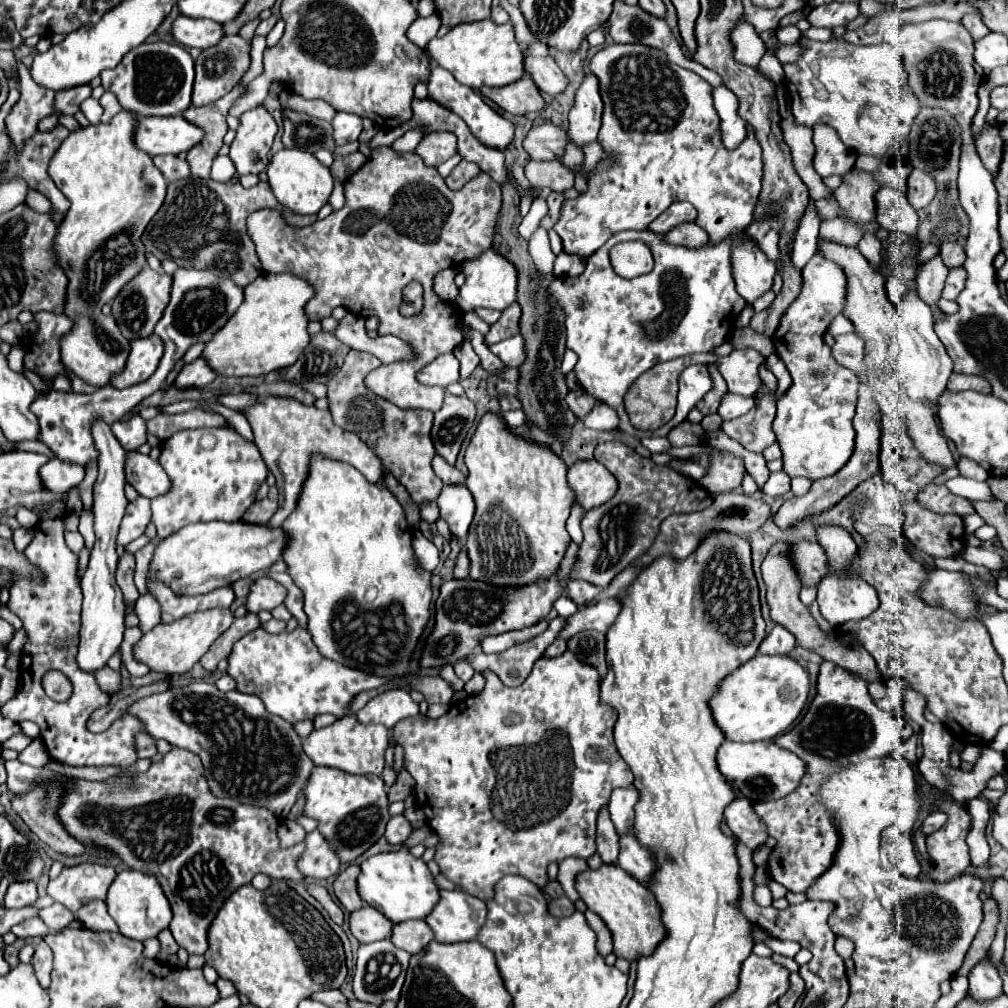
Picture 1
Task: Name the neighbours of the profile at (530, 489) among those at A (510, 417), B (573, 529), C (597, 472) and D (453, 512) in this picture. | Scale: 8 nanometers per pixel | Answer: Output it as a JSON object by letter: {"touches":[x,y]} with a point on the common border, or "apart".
{"A":{"touches":[506,422]},"B":{"touches":[565,522]},"C":{"touches":[570,487]},"D":{"touches":[474,508]}}

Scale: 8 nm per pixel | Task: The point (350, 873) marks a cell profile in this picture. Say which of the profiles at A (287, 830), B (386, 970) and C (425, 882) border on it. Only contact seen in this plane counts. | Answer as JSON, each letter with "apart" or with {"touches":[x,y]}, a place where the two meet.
{"A":"apart","B":"apart","C":{"touches":[357,885]}}

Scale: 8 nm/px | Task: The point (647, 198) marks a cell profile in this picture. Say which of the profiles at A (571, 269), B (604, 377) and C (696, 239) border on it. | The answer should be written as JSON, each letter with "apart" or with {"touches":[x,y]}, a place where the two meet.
{"A":{"touches":[574,254]},"B":{"touches":[611,238]},"C":{"touches":[703,230]}}

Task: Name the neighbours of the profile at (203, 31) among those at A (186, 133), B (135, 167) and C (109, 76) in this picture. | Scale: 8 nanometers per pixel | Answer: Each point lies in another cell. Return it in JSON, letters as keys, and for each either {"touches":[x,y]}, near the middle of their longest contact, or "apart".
{"A":"apart","B":"apart","C":{"touches":[181,44]}}

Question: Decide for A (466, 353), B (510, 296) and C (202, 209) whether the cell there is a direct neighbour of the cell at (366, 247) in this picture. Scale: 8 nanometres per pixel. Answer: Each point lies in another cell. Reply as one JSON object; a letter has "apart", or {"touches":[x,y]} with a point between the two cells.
{"A":{"touches":[458,345]},"B":{"touches":[475,257]},"C":{"touches":[250,236]}}

